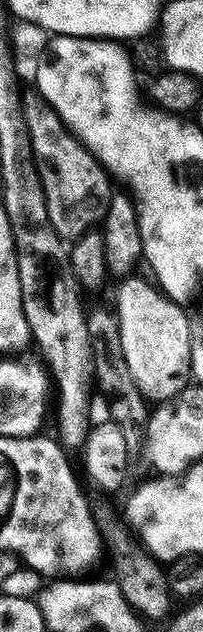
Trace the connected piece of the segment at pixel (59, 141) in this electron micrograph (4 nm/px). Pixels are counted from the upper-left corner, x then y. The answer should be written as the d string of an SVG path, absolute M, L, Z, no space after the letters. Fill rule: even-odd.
M29 105L27 107L26 134L30 139L30 154L32 150L32 158L36 161L36 170L40 173L38 184L44 190L45 198L54 200L54 205L51 207L52 223L54 228L61 232L67 232L68 229L76 230L75 232L89 231L93 227L91 225L95 221L97 223L103 219L108 210L108 200L114 193L114 187L111 186L113 183L104 167L96 161L96 157L86 149L84 143L69 131L64 121L56 115L55 110L40 106L31 107Z

